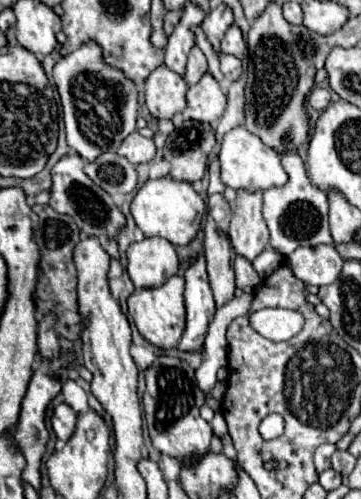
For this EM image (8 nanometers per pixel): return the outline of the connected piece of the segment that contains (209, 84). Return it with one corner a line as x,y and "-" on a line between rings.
207,72
197,84
187,90
187,108
183,110
183,118
215,122
227,106
227,96
221,90
219,82

